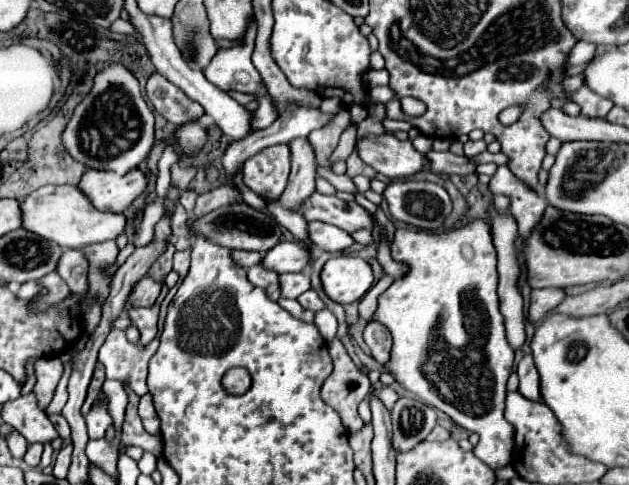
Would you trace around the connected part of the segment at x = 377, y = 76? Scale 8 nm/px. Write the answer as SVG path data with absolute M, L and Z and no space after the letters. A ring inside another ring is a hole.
M385 69L381 71L365 71L361 77L361 83L365 89L373 89L377 85L387 85L389 83L389 73Z

